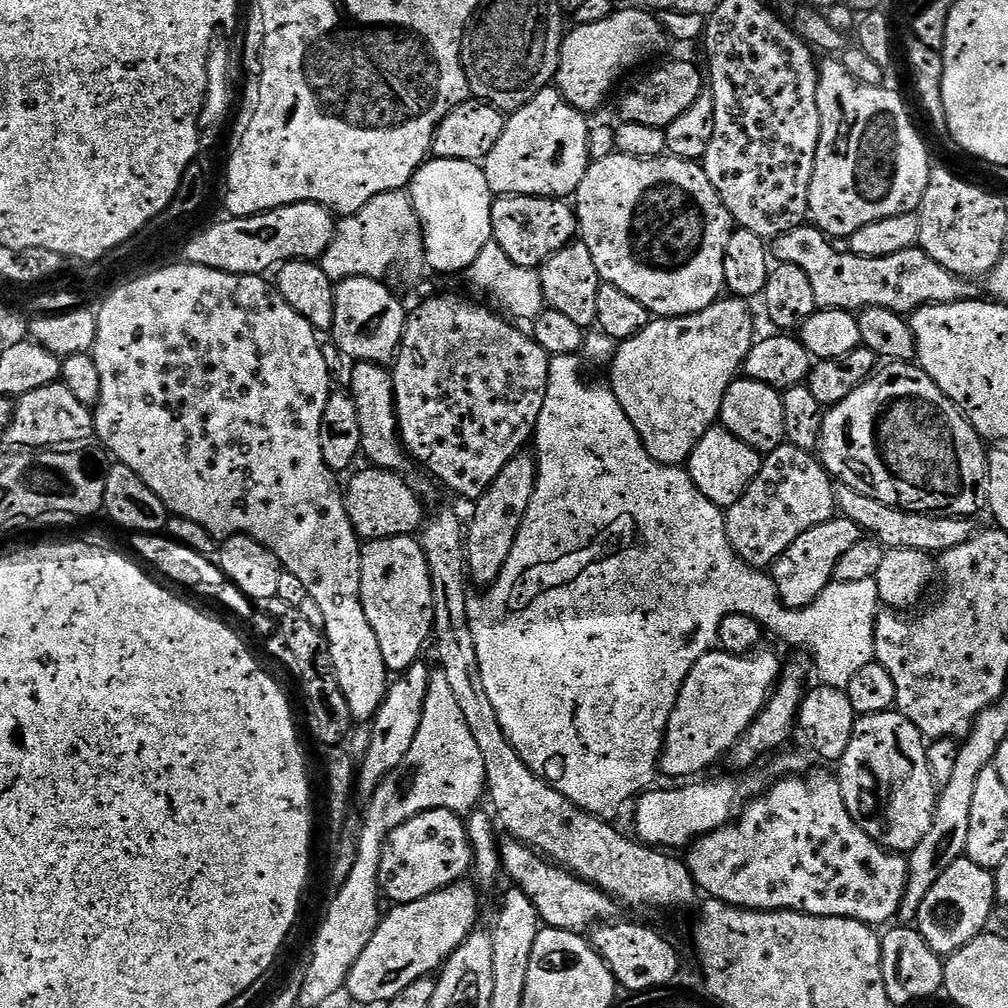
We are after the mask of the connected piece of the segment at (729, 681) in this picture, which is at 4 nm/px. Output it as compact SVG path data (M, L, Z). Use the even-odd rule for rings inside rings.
M713 650L708 652L702 658L698 658L698 662L690 670L690 674L686 678L686 682L682 686L682 690L678 694L678 702L674 706L674 710L670 714L670 722L668 723L668 730L664 738L664 751L660 754L660 766L659 771L664 772L668 776L688 776L684 778L696 778L699 772L704 772L707 770L711 764L716 764L725 759L728 753L732 751L732 747L736 745L737 742L743 738L746 734L746 730L753 724L754 721L760 716L760 712L766 706L769 696L772 695L776 682L780 678L780 673L782 671L782 660L779 660L772 652L764 652L765 650L757 651L755 654L749 654L746 656L735 656L732 652L725 652L723 650Z

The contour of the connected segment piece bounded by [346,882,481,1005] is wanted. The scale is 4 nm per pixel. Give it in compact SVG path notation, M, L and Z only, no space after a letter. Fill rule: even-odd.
M461 882L439 888L426 898L418 898L418 902L395 905L393 912L381 919L378 930L374 930L374 938L370 938L358 962L354 962L354 970L348 975L347 995L352 995L360 1004L383 1005L402 994L406 986L431 977L443 968L450 954L466 942L470 933L477 931L479 894L475 883Z

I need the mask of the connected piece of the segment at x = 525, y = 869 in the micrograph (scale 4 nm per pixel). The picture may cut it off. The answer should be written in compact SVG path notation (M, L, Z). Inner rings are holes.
M506 840L499 845L501 869L515 887L521 888L534 902L534 910L538 910L541 921L547 927L566 930L567 932L587 933L593 926L608 922L618 909L617 901L607 896L601 888L586 883L573 872L567 872L559 864L544 859L540 853L515 840Z

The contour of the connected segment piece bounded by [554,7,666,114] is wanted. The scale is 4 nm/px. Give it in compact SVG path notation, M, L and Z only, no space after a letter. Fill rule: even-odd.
M641 8L619 9L610 18L602 18L602 22L576 24L573 32L571 29L565 35L554 84L579 112L592 114L595 108L602 107L608 91L631 68L650 59L666 41L663 23L657 17L655 20L651 11Z

